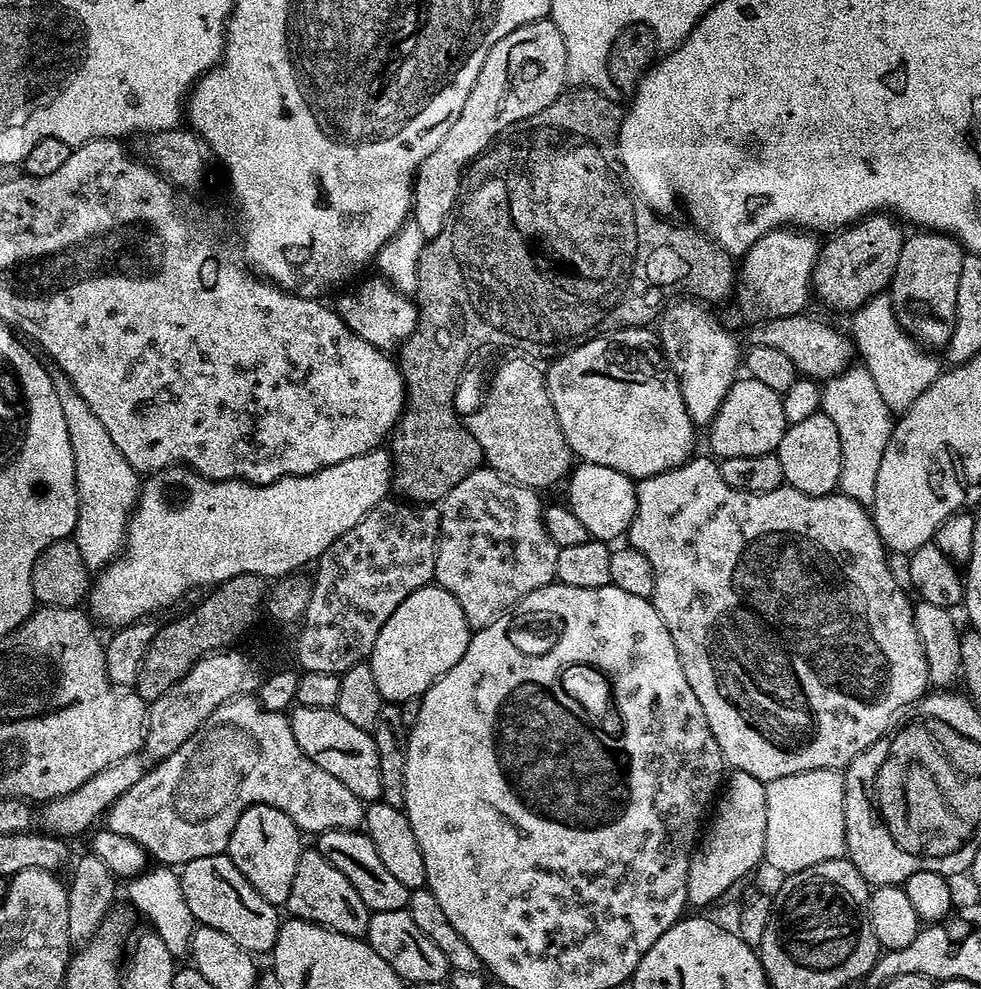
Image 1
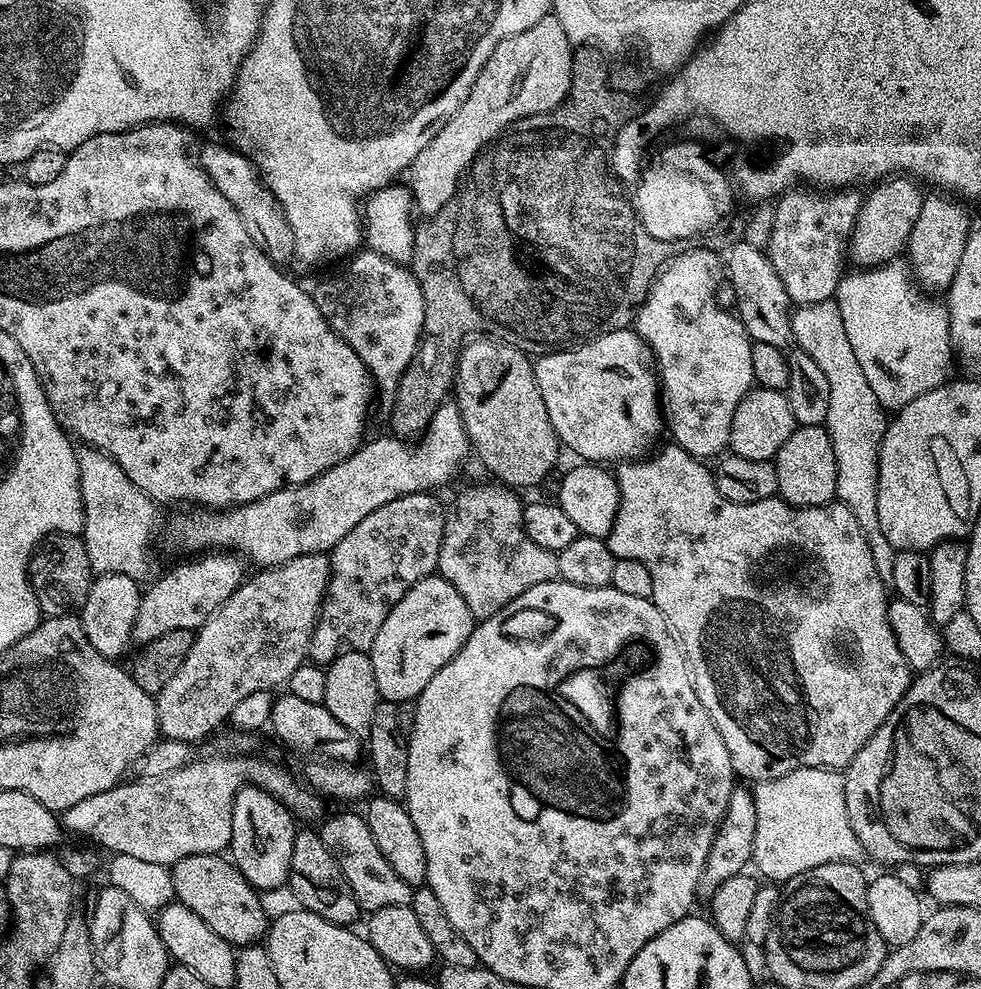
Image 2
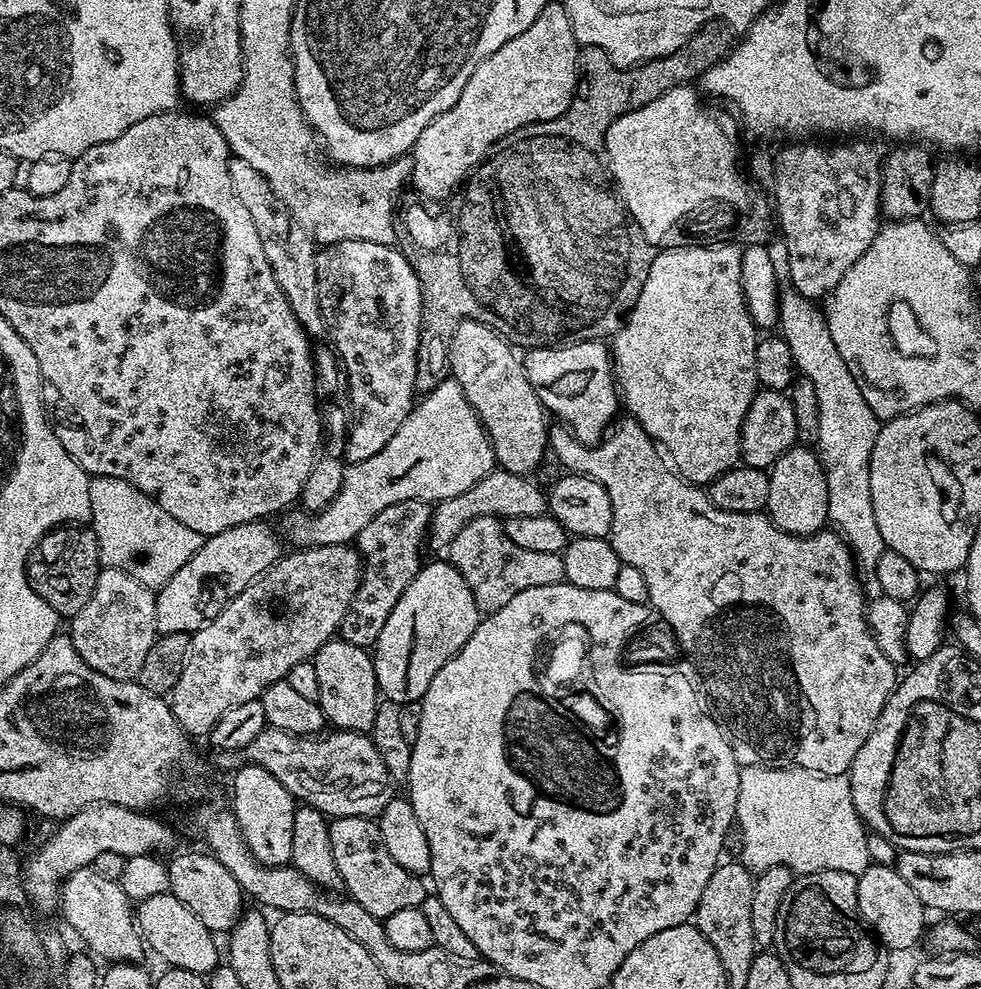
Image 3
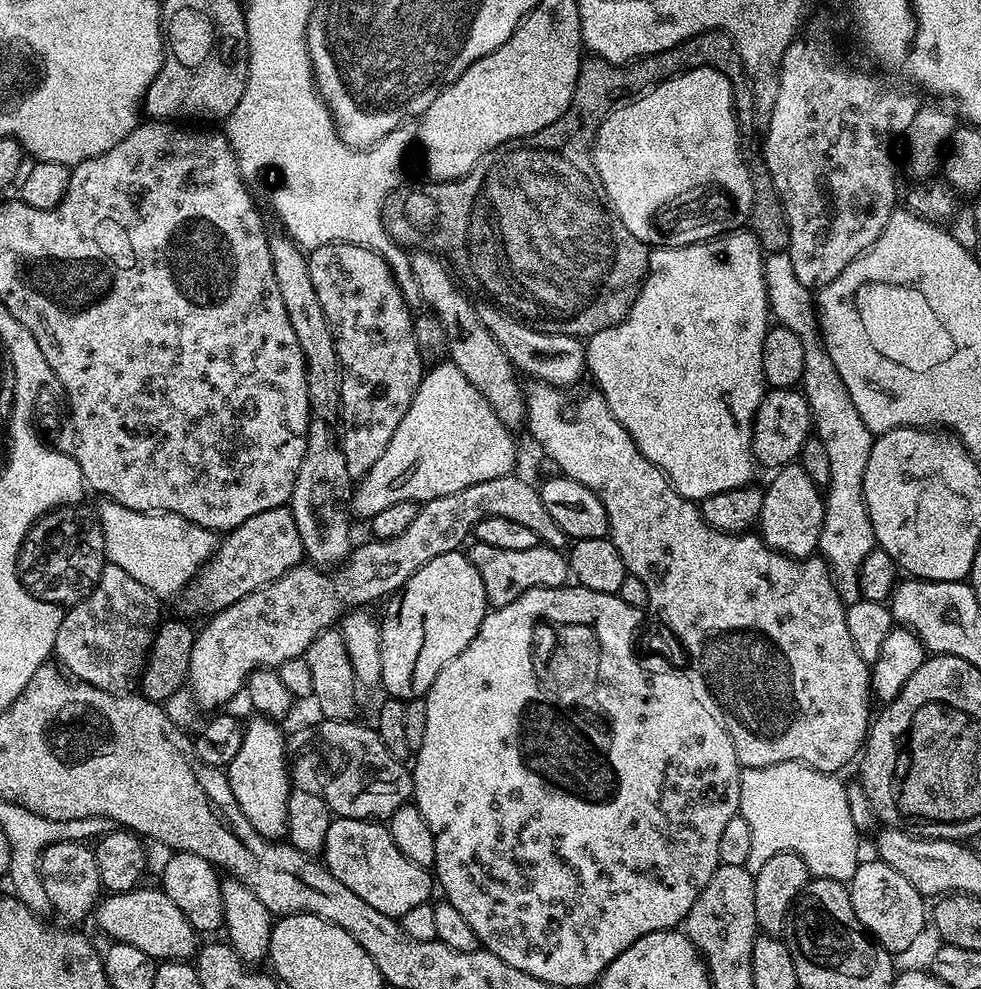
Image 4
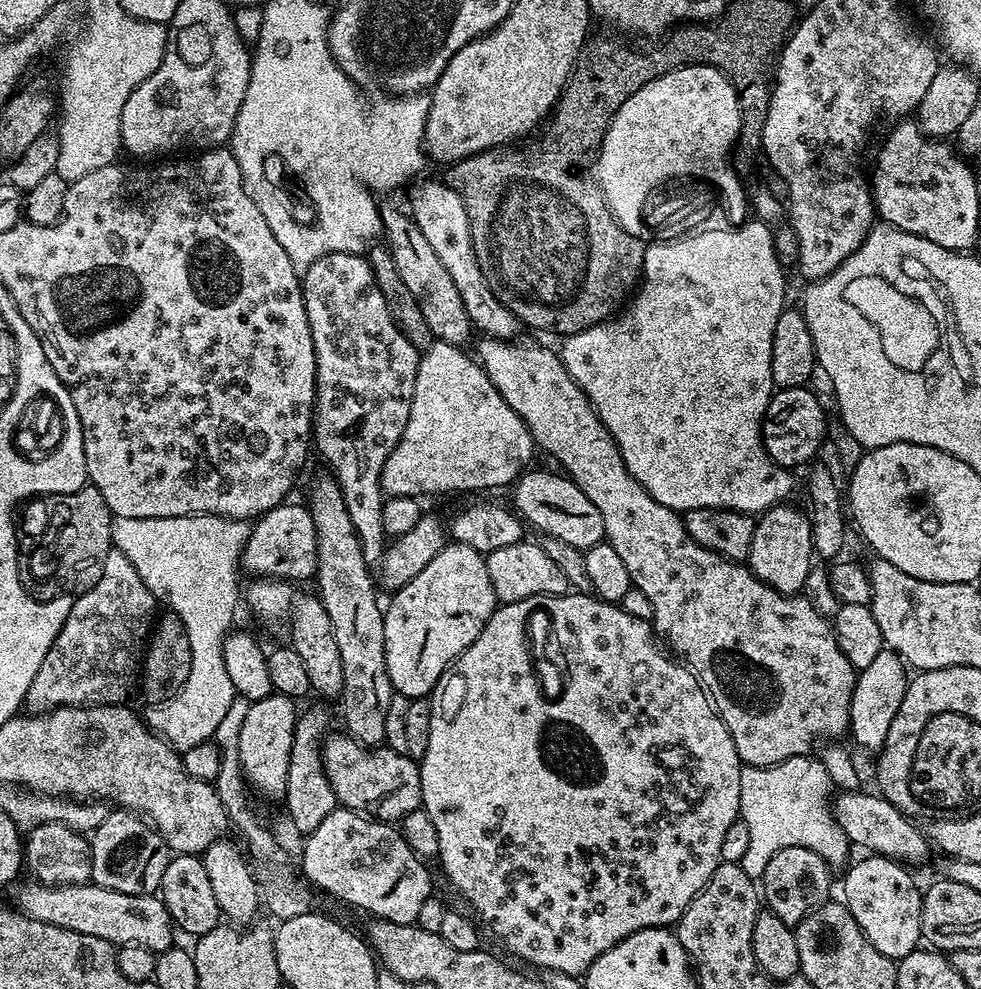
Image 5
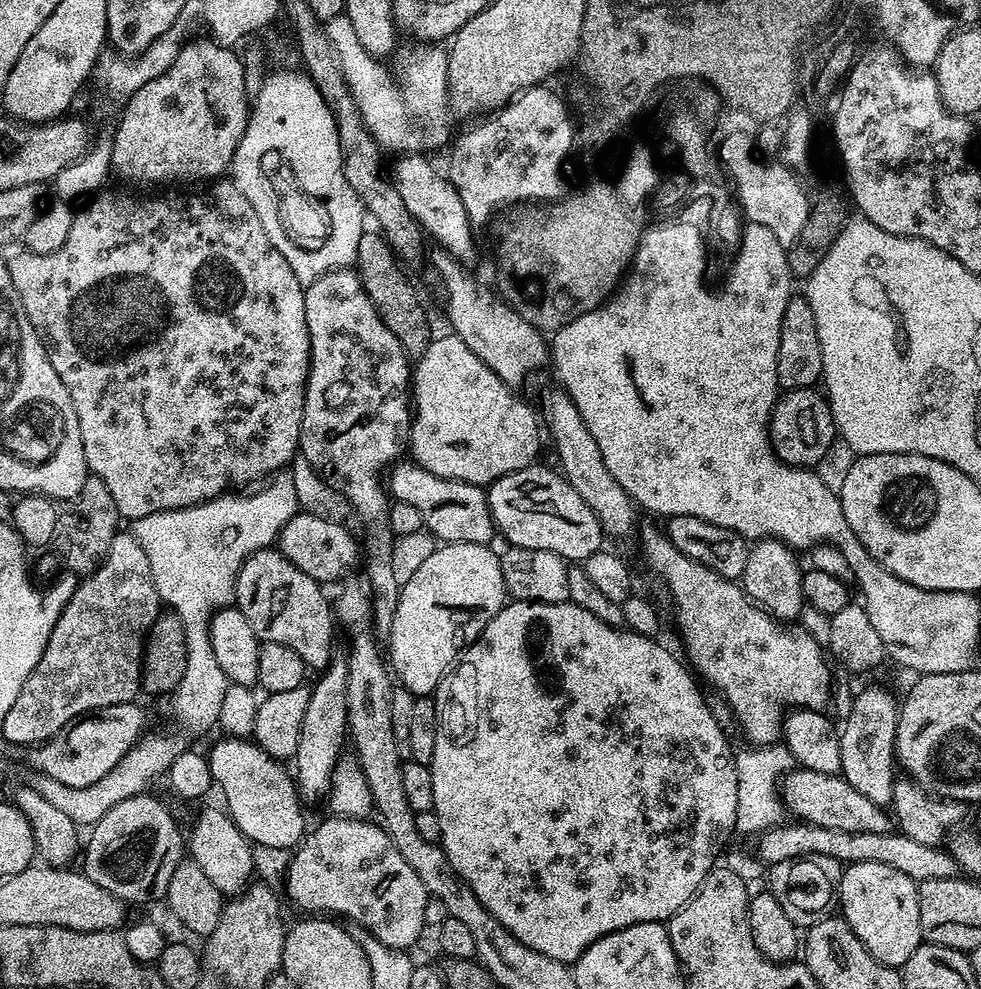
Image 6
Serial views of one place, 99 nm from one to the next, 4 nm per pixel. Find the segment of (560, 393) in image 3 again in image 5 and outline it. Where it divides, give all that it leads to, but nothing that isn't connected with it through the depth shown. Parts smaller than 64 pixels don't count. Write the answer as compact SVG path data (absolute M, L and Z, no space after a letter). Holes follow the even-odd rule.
M443 179L424 180L413 183L412 208L410 215L412 221L422 230L426 242L430 242L434 254L438 254L442 266L446 266L450 279L458 289L462 298L462 306L466 306L466 314L470 318L473 329L477 333L494 340L514 340L521 335L522 321L503 299L496 297L480 260L476 257L476 244L472 223L466 214L464 199L456 189L451 188Z

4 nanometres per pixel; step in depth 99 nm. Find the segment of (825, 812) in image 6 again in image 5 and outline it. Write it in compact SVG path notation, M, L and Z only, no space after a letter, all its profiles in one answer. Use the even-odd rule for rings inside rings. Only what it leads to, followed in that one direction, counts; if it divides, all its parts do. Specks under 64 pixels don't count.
M866 790L840 792L832 804L832 813L836 815L838 826L842 826L849 845L856 847L857 844L865 848L865 853L885 856L905 866L922 863L930 853L930 845L923 831L919 827L916 829L912 825L915 823L884 796L871 796Z

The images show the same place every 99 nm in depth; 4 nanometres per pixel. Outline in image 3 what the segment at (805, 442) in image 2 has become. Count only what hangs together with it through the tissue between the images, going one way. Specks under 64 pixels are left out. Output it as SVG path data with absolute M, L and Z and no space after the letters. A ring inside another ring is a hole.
M793 446L772 463L768 472L770 498L766 515L784 532L795 536L809 536L828 524L828 491L826 474L819 455L811 447Z

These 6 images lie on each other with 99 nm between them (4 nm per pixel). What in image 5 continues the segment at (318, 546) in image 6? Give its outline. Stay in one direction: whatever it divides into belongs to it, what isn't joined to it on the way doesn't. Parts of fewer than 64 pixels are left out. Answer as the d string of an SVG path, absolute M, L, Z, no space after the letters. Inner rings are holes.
M285 502L274 507L259 517L251 527L248 542L241 556L241 567L243 571L256 578L286 579L290 582L304 582L306 578L311 579L316 572L317 566L317 532L314 530L313 516L309 514L307 507L303 504L292 504Z

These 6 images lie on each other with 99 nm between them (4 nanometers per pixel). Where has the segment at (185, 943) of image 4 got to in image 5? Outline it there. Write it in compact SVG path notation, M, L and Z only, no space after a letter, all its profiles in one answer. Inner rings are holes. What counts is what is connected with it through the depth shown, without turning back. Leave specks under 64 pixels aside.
M31 882L20 892L18 907L30 918L50 922L66 930L78 930L78 934L90 934L94 938L109 940L113 946L137 944L157 954L173 947L172 915L166 910L159 895L139 896L111 892L91 882L86 884L42 884Z

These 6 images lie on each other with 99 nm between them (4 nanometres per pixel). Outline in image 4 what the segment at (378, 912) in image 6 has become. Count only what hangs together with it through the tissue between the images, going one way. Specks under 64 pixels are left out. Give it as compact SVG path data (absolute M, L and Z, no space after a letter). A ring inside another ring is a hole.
M345 816L333 819L330 830L326 830L322 863L338 882L387 916L399 918L406 914L406 910L429 903L432 888L434 892L433 873L410 862L410 858L394 846L388 827L374 820L355 820Z

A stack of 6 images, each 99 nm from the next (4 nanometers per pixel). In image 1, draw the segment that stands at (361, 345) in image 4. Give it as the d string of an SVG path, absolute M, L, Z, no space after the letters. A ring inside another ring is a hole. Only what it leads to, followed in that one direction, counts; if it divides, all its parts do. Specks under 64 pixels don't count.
M383 278L376 280L361 279L352 293L341 291L334 303L334 310L370 346L380 348L382 351L391 353L399 349L408 335L414 330L417 318L417 307L405 293L399 292L393 284ZM364 280L364 281L363 281ZM344 292L344 293L343 293ZM393 348L393 349L392 349Z

